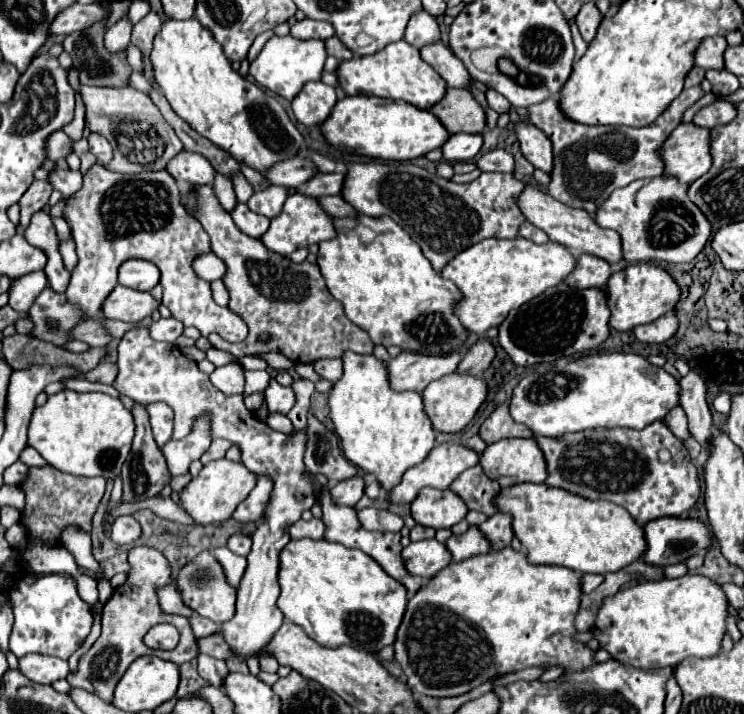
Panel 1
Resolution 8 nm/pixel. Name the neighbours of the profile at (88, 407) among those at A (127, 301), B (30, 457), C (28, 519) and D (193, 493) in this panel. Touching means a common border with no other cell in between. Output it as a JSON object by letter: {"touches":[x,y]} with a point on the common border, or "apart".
{"A":"apart","B":{"touches":[40,454]},"C":{"touches":[75,475]},"D":"apart"}

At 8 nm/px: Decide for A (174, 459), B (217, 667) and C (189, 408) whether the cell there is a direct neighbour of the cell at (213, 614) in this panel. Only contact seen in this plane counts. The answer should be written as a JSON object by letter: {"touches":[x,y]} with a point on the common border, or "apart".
{"A":"apart","B":"apart","C":{"touches":[234,609]}}

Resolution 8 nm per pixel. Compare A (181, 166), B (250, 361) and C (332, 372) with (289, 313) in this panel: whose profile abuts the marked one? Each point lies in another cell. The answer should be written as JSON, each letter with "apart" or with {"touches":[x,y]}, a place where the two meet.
{"A":{"touches":[198,184]},"B":{"touches":[247,354]},"C":{"touches":[328,358]}}

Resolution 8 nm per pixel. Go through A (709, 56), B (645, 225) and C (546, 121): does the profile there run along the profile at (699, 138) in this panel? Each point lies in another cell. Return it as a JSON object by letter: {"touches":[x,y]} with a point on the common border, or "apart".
{"A":"apart","B":{"touches":[676,177]},"C":{"touches":[663,145]}}

